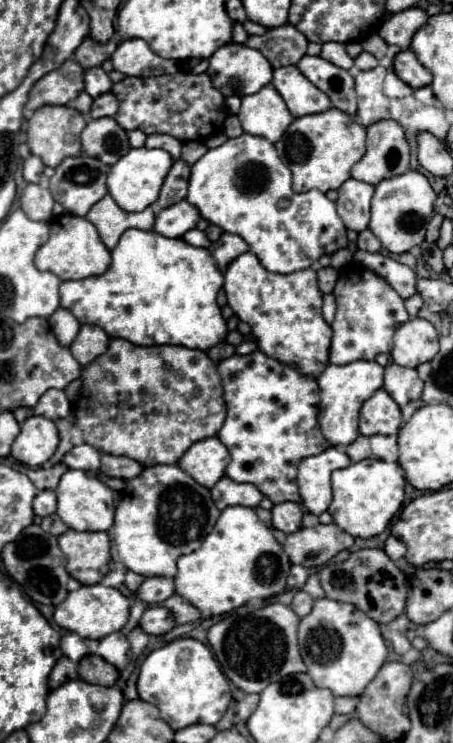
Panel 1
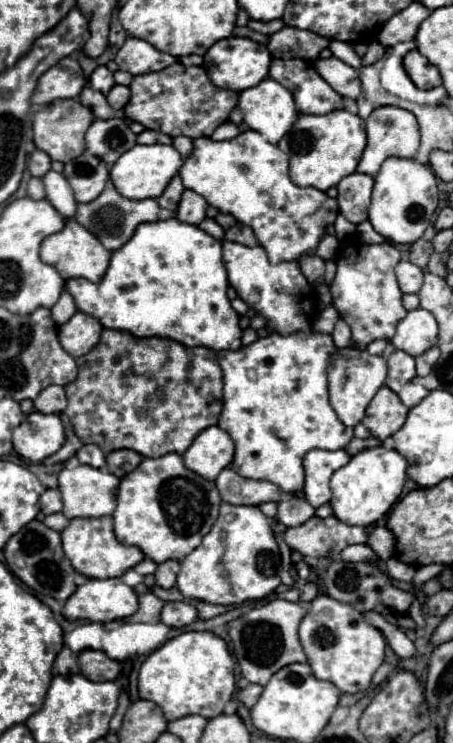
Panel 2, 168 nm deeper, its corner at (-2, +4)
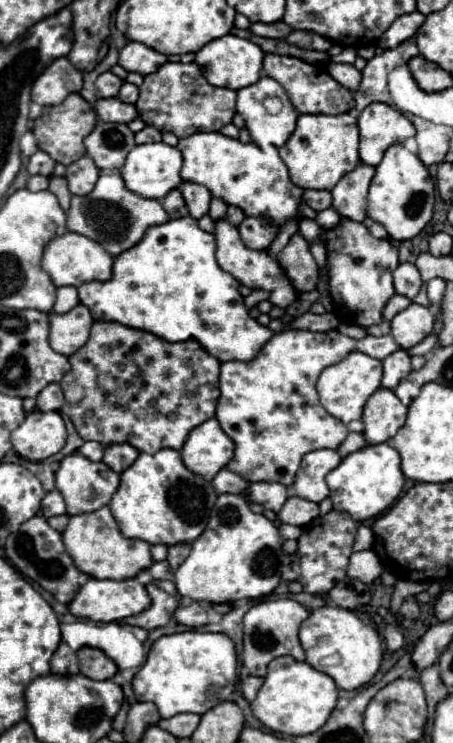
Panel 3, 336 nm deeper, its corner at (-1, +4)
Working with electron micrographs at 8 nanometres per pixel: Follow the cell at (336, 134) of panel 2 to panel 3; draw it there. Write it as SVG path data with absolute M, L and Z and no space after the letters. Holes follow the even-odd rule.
M353 112L327 116L303 114L297 118L297 128L279 148L283 162L289 168L291 182L299 188L331 190L347 172L359 164L359 130Z

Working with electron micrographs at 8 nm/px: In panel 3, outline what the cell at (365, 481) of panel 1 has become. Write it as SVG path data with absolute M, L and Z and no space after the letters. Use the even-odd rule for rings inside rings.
M375 444L365 446L347 458L341 460L341 464L327 474L327 486L331 490L333 508L339 512L349 512L353 520L363 522L369 518L379 516L385 512L401 494L405 476L401 472L401 458L395 448L389 444Z

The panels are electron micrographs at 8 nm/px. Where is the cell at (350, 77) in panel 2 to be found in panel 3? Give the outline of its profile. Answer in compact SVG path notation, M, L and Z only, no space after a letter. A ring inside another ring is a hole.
M329 64L329 74L347 90L357 90L361 84L361 72L351 64Z

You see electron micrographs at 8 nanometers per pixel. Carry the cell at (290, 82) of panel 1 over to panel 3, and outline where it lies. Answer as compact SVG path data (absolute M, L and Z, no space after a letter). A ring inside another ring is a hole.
M265 54L263 70L265 70L265 74L269 74L273 80L277 80L277 82L285 88L285 92L287 92L287 96L289 96L289 100L291 100L291 104L293 104L293 108L295 108L299 114L343 114L343 112L353 110L353 106L355 106L351 90L343 88L343 86L341 86L337 80L333 80L333 78L329 76L329 72L327 72L325 68L321 68L321 66L315 66L315 64L303 62L303 60L293 58L293 56Z

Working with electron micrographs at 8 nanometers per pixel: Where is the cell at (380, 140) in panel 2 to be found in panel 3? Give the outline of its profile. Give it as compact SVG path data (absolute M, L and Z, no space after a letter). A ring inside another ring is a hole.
M369 104L357 118L361 162L377 166L391 144L403 144L415 136L413 124L405 114L389 104Z

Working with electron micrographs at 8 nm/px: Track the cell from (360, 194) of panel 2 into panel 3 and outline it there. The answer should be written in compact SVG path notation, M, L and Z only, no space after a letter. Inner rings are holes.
M363 162L357 164L355 170L347 172L331 190L333 194L333 208L351 220L363 222L367 216L367 190L371 178L375 174L373 166L365 166Z

